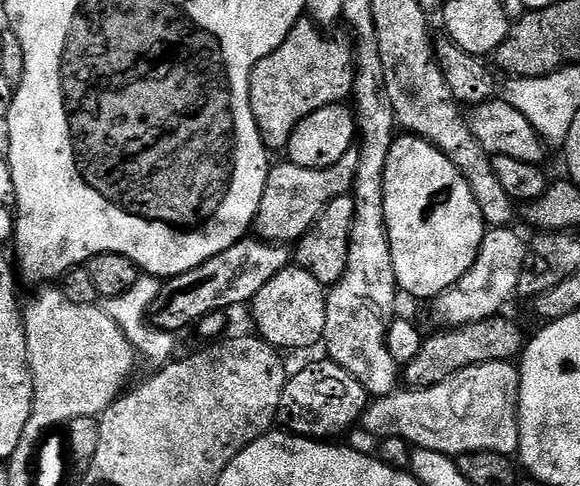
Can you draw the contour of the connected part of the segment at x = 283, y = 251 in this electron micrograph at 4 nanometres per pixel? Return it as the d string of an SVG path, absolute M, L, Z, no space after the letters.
M245 236L230 248L226 248L226 252L206 260L198 268L167 279L161 285L158 296L154 300L150 311L150 321L160 330L177 332L176 330L186 329L191 322L192 325L199 323L200 319L208 314L228 312L231 306L240 306L243 302L244 305L251 303L252 298L258 296L258 292L262 292L262 288L266 288L266 284L270 284L274 276L278 276L278 272L288 269L293 258L293 251L287 245L265 242L255 236Z

